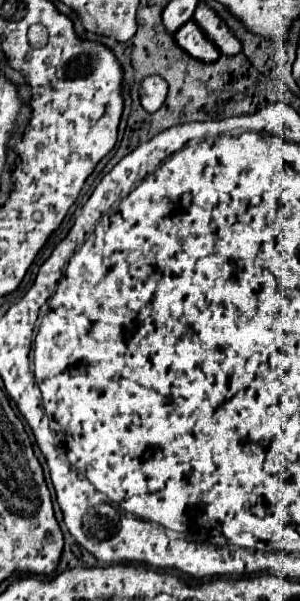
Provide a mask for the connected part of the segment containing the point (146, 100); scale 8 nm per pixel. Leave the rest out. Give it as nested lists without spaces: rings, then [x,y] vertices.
[[[159,75],[147,77],[143,81],[143,85],[141,85],[141,105],[145,107],[145,111],[155,113],[165,103],[165,97],[167,97],[167,83]]]

